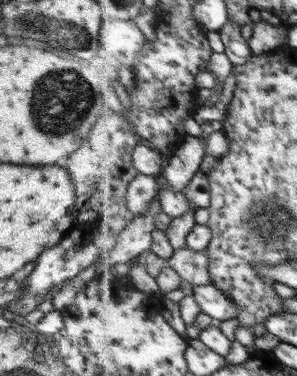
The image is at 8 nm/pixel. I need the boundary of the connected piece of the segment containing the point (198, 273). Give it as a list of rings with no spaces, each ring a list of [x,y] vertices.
[[[189,247],[176,249],[167,264],[193,287],[213,284],[208,250],[195,251]]]

